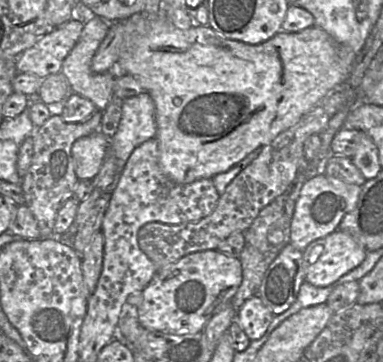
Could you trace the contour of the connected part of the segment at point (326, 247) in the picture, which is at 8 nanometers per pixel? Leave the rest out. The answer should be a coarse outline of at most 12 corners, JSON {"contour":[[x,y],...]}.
{"contour":[[339,229],[302,251],[305,282],[332,285],[367,252]]}

